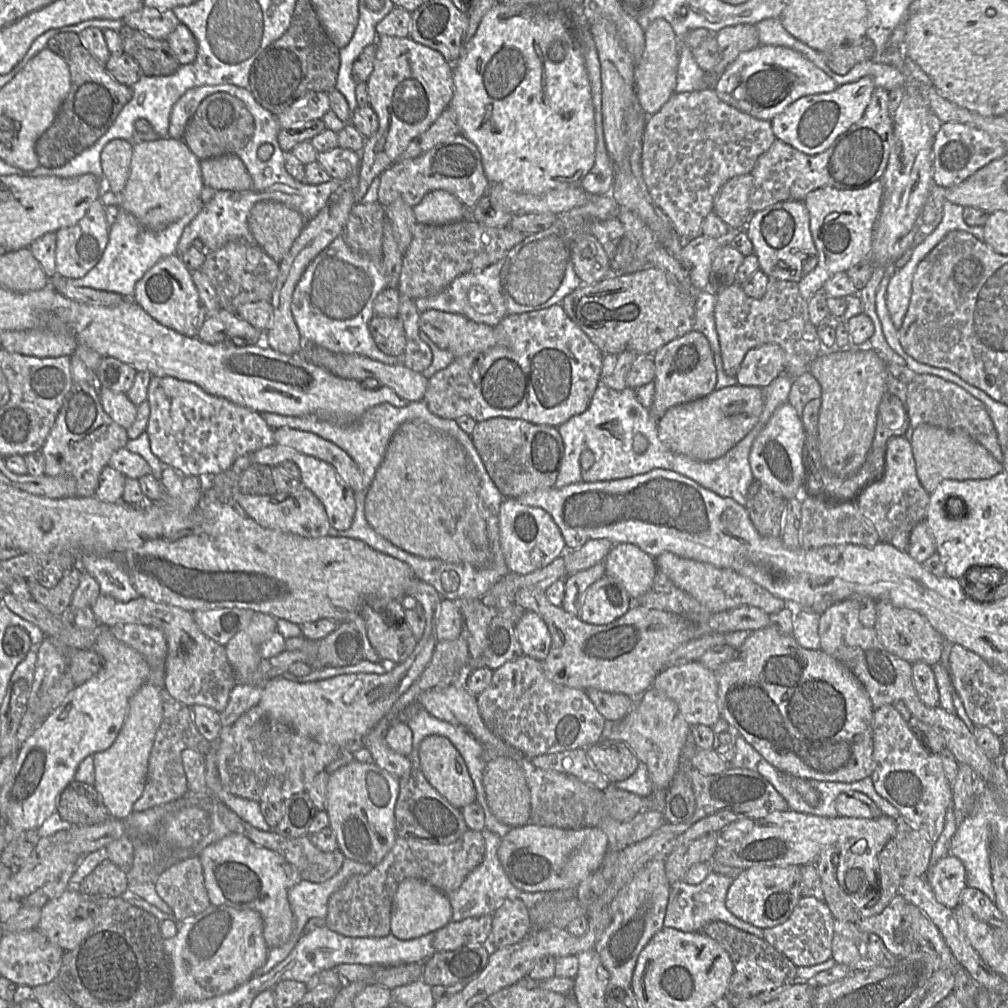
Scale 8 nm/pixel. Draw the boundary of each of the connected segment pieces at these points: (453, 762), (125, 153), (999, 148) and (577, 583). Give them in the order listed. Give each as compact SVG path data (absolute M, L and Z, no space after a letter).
M439 735L425 737L418 748L417 767L421 770L429 784L453 807L461 809L475 802L476 790L467 766L458 750L448 738Z
M114 139L101 152L101 164L106 179L106 188L116 196L121 196L130 175L130 165L134 152L134 142Z
M956 122L940 123L935 129L933 142L933 185L944 189L959 185L1005 154L1004 145L985 131Z
M599 562L588 569L567 575L565 578L565 595L561 607L566 612L578 616L586 591L605 573L604 562Z

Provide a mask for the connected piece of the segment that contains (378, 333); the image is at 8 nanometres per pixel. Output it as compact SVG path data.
M374 315L369 322L369 331L378 348L385 354L402 357L406 346L406 335L399 316Z

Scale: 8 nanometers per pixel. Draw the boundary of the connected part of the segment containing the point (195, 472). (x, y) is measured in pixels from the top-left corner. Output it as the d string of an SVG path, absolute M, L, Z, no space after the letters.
M152 376L147 400L150 416L146 432L151 451L163 464L173 467L183 476L212 477L228 470L237 458L275 444L274 429L267 424L261 413L211 395L192 382L171 376Z

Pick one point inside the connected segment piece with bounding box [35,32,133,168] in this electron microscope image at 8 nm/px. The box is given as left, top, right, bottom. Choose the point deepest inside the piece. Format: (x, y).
(95, 99)

